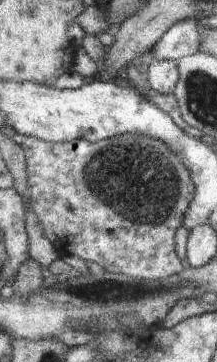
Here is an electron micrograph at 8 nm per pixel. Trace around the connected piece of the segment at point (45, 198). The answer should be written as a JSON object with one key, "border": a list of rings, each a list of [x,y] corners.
{"border":[[[127,134],[99,143],[85,140],[46,142],[26,136],[21,143],[27,160],[30,203],[38,221],[60,256],[76,255],[100,265],[106,273],[125,274],[144,280],[167,279],[183,271],[176,254],[174,235],[184,225],[196,185],[189,170],[164,143]]]}

